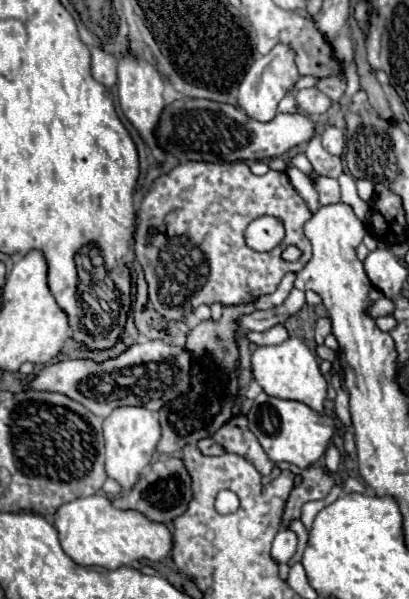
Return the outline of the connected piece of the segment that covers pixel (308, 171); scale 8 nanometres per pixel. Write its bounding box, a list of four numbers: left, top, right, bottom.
[290,154,320,180]

